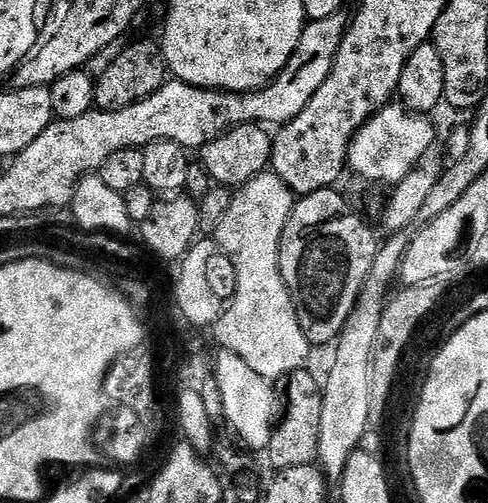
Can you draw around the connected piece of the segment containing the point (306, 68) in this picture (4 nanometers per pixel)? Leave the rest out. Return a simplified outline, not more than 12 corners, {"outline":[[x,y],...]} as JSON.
{"outline":[[346,19],[309,22],[262,90],[166,81],[146,143],[190,152],[242,124],[284,124],[333,67]]}

